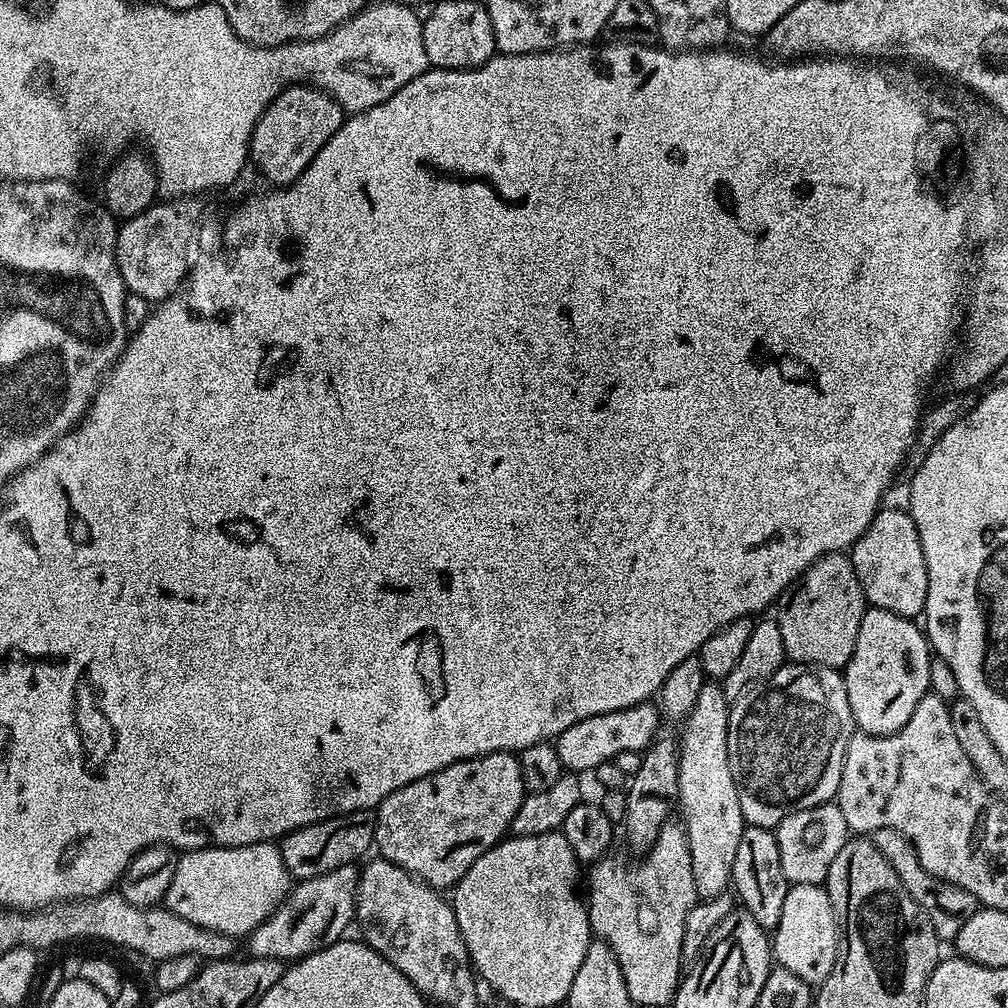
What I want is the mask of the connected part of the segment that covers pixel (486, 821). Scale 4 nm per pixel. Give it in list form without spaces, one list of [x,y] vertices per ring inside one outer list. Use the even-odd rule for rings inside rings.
[[[492,752],[488,756],[476,756],[472,760],[459,760],[457,764],[451,764],[442,770],[438,770],[434,774],[430,774],[426,778],[418,778],[414,782],[402,786],[402,790],[394,790],[394,794],[390,794],[380,803],[375,809],[375,847],[378,849],[378,852],[380,848],[379,855],[383,857],[383,859],[389,860],[391,864],[396,864],[402,870],[406,870],[411,876],[415,876],[416,879],[421,880],[424,884],[429,884],[431,888],[437,890],[445,890],[444,888],[451,889],[466,874],[466,870],[470,870],[470,866],[474,866],[474,862],[478,862],[478,858],[482,858],[482,854],[486,854],[486,850],[490,850],[495,844],[499,844],[501,840],[509,835],[512,819],[514,818],[514,814],[518,814],[525,795],[520,762],[513,753]]]

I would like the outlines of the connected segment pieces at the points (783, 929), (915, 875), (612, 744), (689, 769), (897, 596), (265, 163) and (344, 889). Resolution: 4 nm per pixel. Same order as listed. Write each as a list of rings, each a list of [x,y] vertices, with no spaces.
[[[819,884],[791,885],[786,902],[782,902],[782,918],[771,941],[774,960],[779,967],[790,970],[790,974],[798,974],[802,982],[820,985],[838,963],[838,912],[827,887]]]
[[[876,828],[870,833],[870,839],[876,849],[884,855],[886,862],[890,862],[890,866],[894,866],[894,874],[898,874],[898,878],[902,878],[902,886],[906,886],[910,898],[914,898],[914,902],[918,902],[918,906],[930,918],[936,931],[936,937],[941,942],[955,941],[958,930],[962,930],[962,926],[966,926],[966,918],[970,918],[978,911],[974,894],[970,894],[970,890],[962,890],[962,886],[954,886],[950,882],[930,874],[930,870],[926,870],[926,866],[918,858],[912,843],[898,830]]]
[[[645,702],[638,706],[630,706],[626,710],[594,718],[582,718],[582,722],[574,722],[570,730],[557,736],[554,743],[565,770],[572,774],[591,773],[602,761],[615,760],[618,754],[622,754],[622,750],[643,753],[644,749],[656,739],[658,735],[656,727],[659,724],[662,724],[662,716],[657,705]]]
[[[705,682],[702,694],[698,694],[698,702],[694,702],[694,710],[690,710],[688,719],[683,721],[684,733],[678,736],[678,812],[684,815],[682,827],[688,835],[696,894],[705,901],[729,891],[734,854],[738,854],[738,838],[742,838],[746,827],[742,802],[738,802],[738,786],[732,777],[728,757],[729,707],[723,687],[716,682]]]
[[[881,507],[862,538],[852,545],[850,559],[864,591],[864,599],[871,607],[909,618],[923,613],[928,589],[926,554],[922,554],[918,526],[914,526],[914,518],[903,507]]]
[[[301,82],[285,88],[268,103],[268,109],[258,118],[258,122],[252,131],[252,143],[250,145],[250,160],[256,168],[269,180],[269,185],[283,186],[292,184],[310,166],[314,154],[334,138],[334,134],[343,126],[346,113],[340,107],[340,103],[333,96],[329,96],[323,88],[313,88],[311,83]]]
[[[356,864],[338,866],[338,870],[330,870],[326,874],[318,874],[309,880],[301,880],[288,893],[288,899],[280,904],[274,915],[266,918],[257,928],[248,933],[247,955],[252,958],[274,958],[285,962],[301,960],[303,956],[309,956],[328,944],[335,944],[337,940],[345,935],[348,927],[353,927],[356,919],[356,891],[360,881],[360,868]]]

